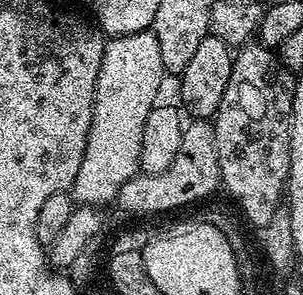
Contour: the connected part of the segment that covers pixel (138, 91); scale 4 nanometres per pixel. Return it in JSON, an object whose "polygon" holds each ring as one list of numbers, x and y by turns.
{"polygon":[[152,31,131,33,125,37,113,37,104,46,102,67,98,71,96,84,96,102,92,112,90,131,86,139,86,151,82,155,82,167,78,167,78,175,70,190,73,198,81,206,104,207,107,201,115,202,116,193,130,178,141,172,139,153,142,151,142,133,146,117,157,104,156,96,160,93,160,84,166,79,162,65,158,39]]}

